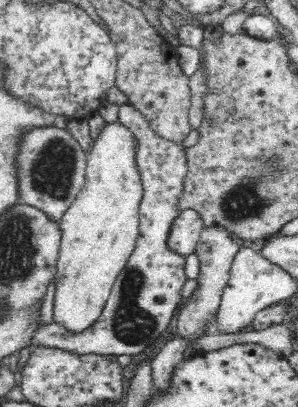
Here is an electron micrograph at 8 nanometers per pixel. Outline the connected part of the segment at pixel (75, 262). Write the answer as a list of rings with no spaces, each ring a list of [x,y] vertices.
[[[120,120],[108,122],[89,151],[82,190],[58,224],[62,236],[53,320],[70,331],[84,330],[98,320],[139,236],[143,180],[136,160],[136,135]]]

